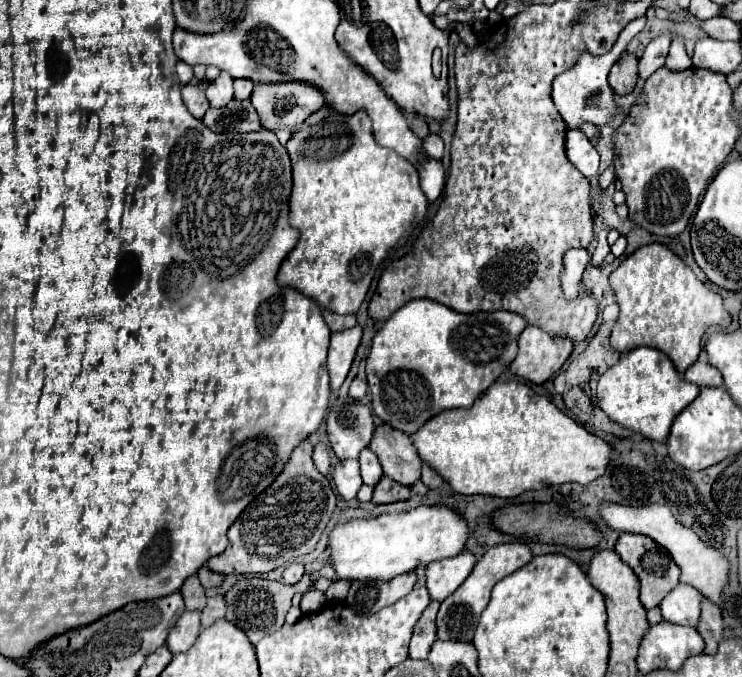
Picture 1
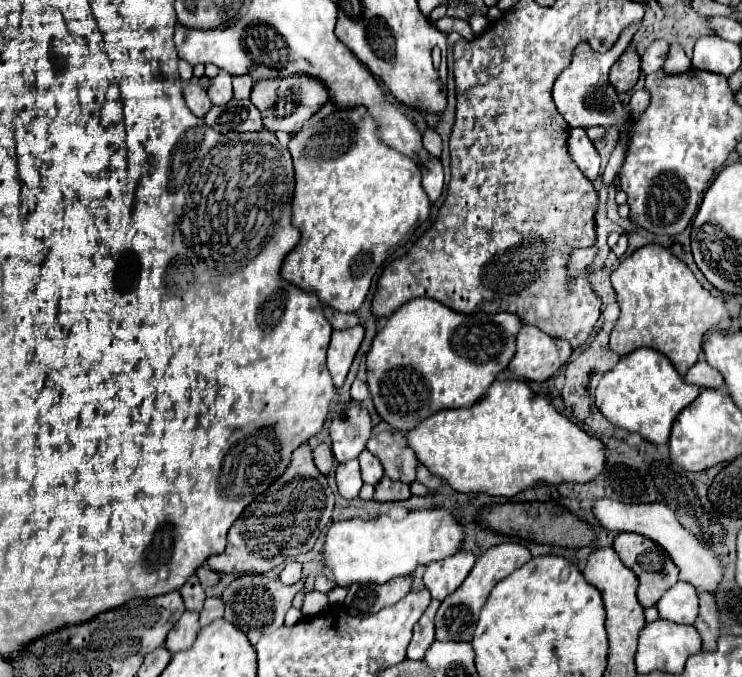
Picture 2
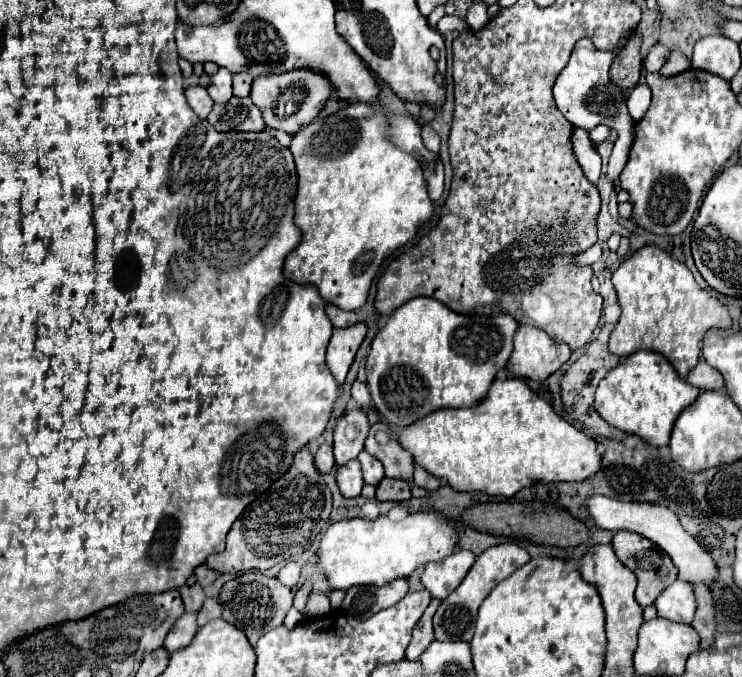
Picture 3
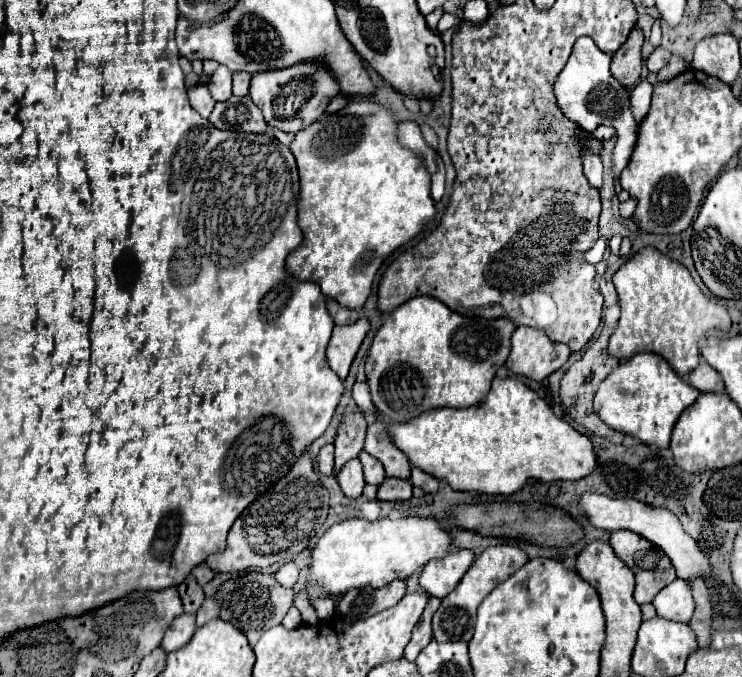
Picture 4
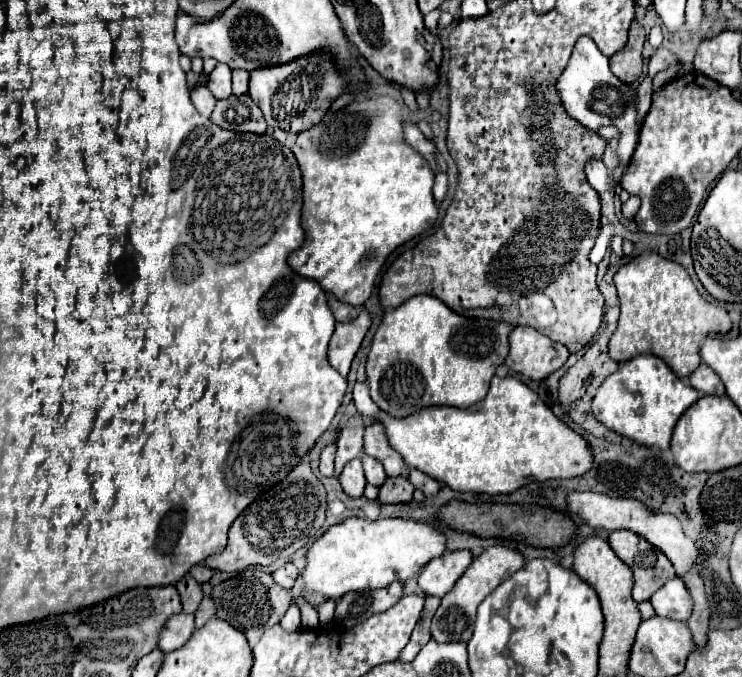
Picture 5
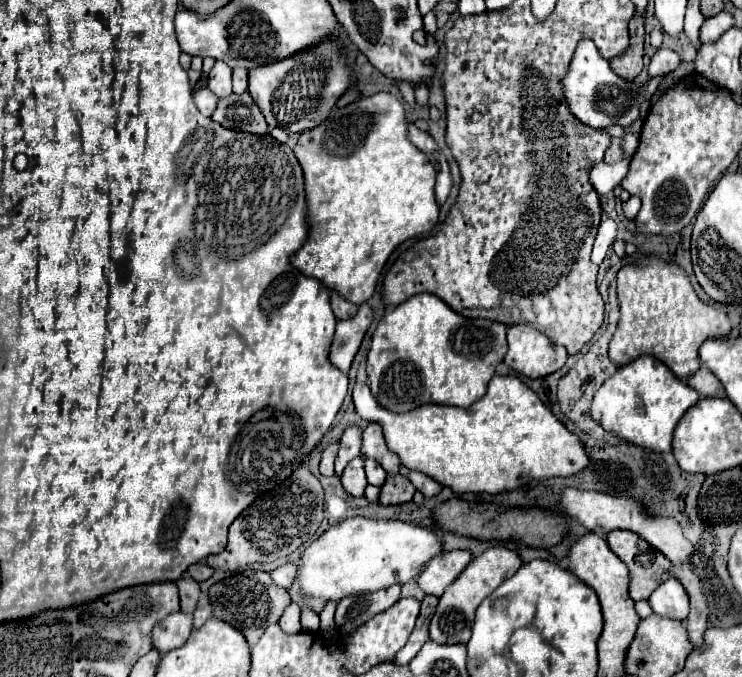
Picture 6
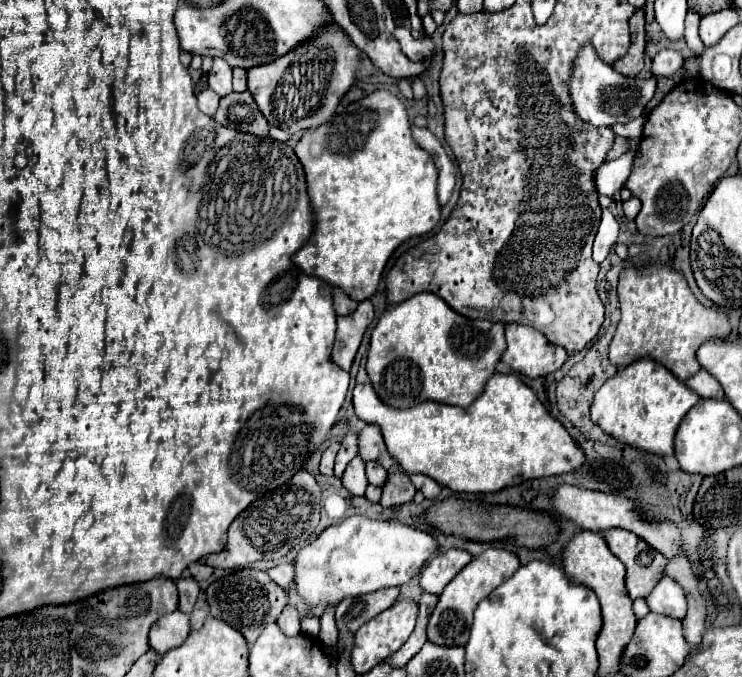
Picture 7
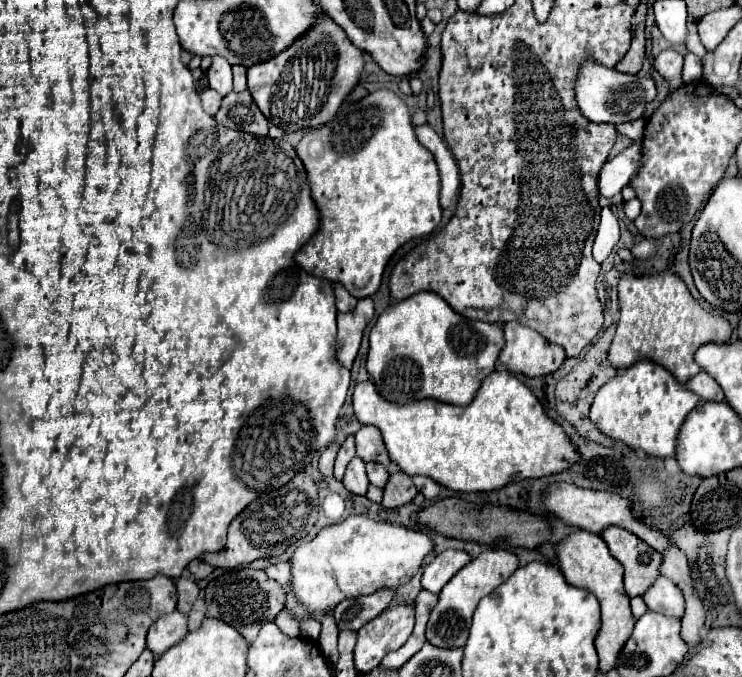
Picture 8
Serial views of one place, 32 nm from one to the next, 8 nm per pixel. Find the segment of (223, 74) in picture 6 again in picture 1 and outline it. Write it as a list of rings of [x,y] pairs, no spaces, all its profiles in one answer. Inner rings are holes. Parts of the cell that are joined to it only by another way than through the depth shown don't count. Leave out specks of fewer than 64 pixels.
[[[222,72],[214,82],[208,84],[206,98],[210,102],[210,108],[224,108],[234,98],[232,82],[232,76],[228,72]]]

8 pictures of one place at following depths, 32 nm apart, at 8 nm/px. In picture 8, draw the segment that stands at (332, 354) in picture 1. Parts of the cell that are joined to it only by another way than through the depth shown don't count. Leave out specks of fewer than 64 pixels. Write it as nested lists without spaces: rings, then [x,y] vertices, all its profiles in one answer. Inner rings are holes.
[[[370,298],[358,300],[358,306],[348,312],[348,314],[338,314],[338,336],[336,336],[336,360],[344,366],[350,368],[360,342],[364,328],[368,322],[374,318],[374,304]]]

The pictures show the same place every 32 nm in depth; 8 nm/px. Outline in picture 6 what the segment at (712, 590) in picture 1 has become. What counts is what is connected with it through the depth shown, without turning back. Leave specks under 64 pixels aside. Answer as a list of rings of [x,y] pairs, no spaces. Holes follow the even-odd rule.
[[[564,488],[562,492],[562,508],[570,518],[576,518],[592,532],[612,532],[612,530],[630,530],[644,538],[648,544],[658,548],[672,564],[690,564],[694,556],[694,546],[684,538],[682,528],[676,518],[668,516],[648,516],[644,506],[632,498],[624,496],[606,496],[602,492],[586,492],[576,488]]]

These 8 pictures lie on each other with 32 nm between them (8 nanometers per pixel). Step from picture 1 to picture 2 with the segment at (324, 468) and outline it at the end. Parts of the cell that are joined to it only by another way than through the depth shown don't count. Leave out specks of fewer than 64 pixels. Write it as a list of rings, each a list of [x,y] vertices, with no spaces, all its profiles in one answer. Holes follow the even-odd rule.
[[[318,444],[314,450],[314,464],[322,474],[330,474],[332,464],[334,464],[334,456],[328,444]]]

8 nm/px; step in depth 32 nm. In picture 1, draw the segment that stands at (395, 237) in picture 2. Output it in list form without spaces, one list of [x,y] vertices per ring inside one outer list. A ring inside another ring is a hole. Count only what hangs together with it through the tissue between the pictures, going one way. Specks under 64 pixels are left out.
[[[332,112],[326,120],[314,126],[302,126],[292,134],[286,150],[292,160],[288,222],[300,232],[300,240],[282,262],[278,284],[296,288],[304,296],[316,300],[324,310],[356,314],[368,294],[374,270],[386,258],[388,250],[414,226],[416,218],[426,218],[428,200],[420,190],[418,172],[394,150],[386,150],[376,144],[366,112],[356,112],[354,116]]]

